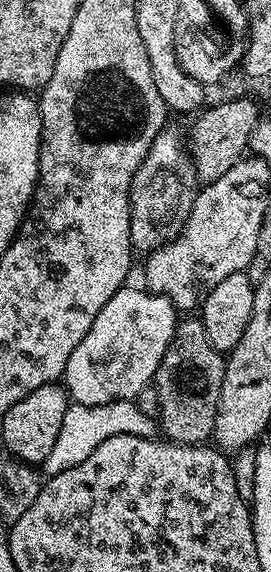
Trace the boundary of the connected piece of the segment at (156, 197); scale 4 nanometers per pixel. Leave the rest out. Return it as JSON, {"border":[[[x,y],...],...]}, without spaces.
{"border":[[[172,126],[165,127],[158,138],[154,138],[142,166],[134,174],[132,189],[128,192],[133,249],[137,253],[147,254],[179,234],[188,221],[197,191],[196,170],[186,151],[185,137],[179,136]]]}

